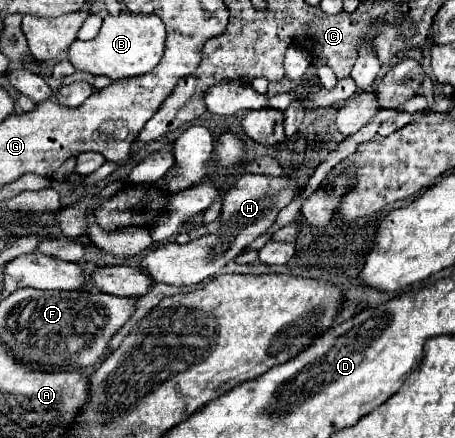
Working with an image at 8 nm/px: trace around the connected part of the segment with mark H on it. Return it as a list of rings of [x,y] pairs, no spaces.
[[[244,174],[226,194],[218,232],[204,238],[194,238],[184,246],[176,242],[166,242],[160,244],[158,248],[150,248],[150,252],[142,260],[142,270],[156,284],[168,284],[168,286],[194,286],[210,276],[216,276],[222,266],[234,260],[250,242],[254,242],[270,228],[270,224],[276,220],[276,214],[284,206],[288,206],[288,202],[298,194],[298,188],[300,184],[294,178]]]

